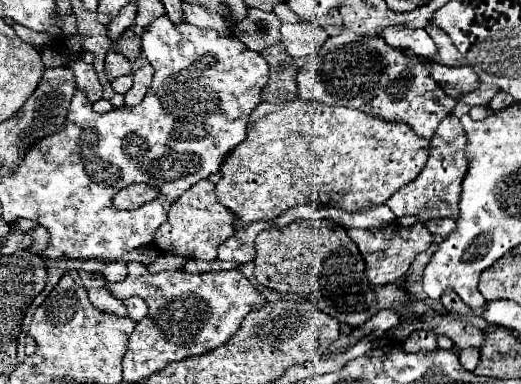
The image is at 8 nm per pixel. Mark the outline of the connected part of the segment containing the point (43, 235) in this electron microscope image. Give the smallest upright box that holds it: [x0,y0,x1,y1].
[26,225,49,254]

